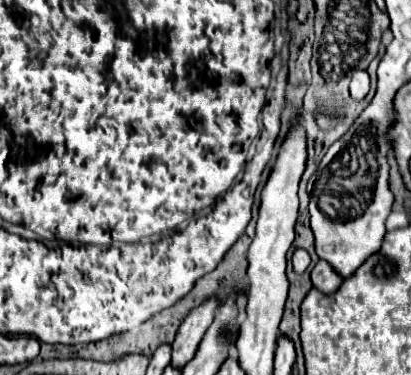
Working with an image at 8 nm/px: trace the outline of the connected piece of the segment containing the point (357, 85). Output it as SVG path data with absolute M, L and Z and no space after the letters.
M355 71L351 79L351 97L363 99L369 93L369 75L367 71Z

